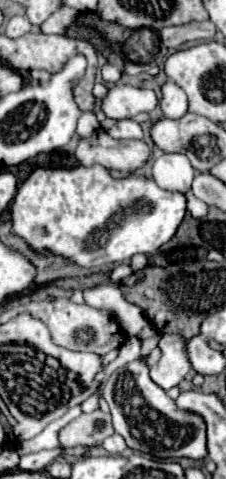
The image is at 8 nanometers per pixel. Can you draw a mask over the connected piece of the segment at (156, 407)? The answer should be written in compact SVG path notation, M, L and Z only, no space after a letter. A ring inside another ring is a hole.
M157 333L150 339L142 341L140 357L132 363L126 363L124 367L116 369L106 385L102 387L102 395L106 403L110 405L112 423L118 435L124 437L126 445L134 451L148 453L156 459L180 459L188 457L192 461L204 461L206 451L206 423L198 413L182 411L176 407L176 403L170 399L167 393L150 379L148 365L144 359L150 355L151 350L158 346L161 335ZM166 419L174 423L166 423Z

